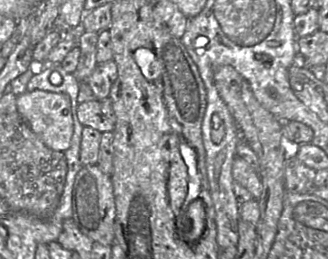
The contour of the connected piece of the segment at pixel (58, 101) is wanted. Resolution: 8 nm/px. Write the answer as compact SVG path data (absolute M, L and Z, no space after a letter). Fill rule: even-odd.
M25 91L17 96L16 106L21 117L48 148L62 152L69 149L74 120L67 94Z

